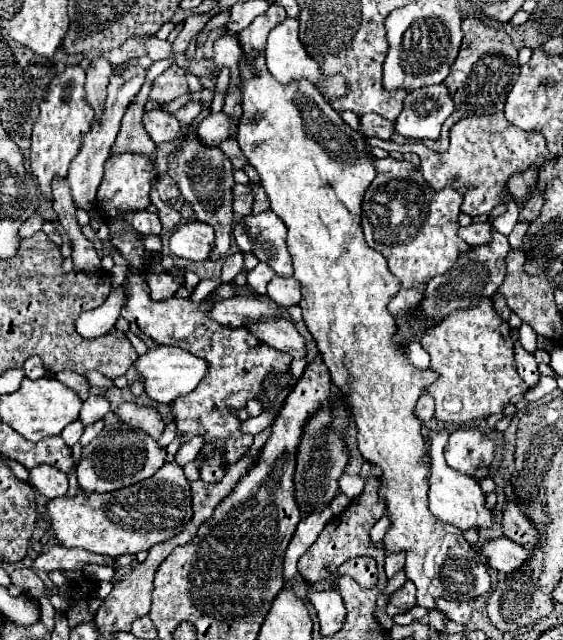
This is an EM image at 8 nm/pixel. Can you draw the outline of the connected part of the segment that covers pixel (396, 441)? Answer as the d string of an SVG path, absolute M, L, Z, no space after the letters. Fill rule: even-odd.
M224 31L224 35L214 41L214 57L210 61L216 65L216 69L212 71L212 81L216 81L220 71L228 67L230 83L234 83L242 93L244 115L236 131L236 141L246 159L256 167L260 183L268 193L270 209L288 227L286 245L294 259L294 279L298 279L302 285L300 307L304 321L316 339L316 347L322 353L326 367L330 369L332 381L348 399L358 427L358 449L368 463L378 465L384 471L380 497L384 499L392 519L392 527L384 535L384 549L390 553L406 551L404 571L418 589L418 605L432 609L434 599L438 597L448 601L476 599L490 589L488 567L480 561L476 549L464 539L458 527L434 519L434 515L428 511L428 465L420 465L420 459L426 455L426 441L422 435L422 423L414 415L414 405L438 375L434 375L430 369L414 369L406 355L402 355L402 351L392 341L392 335L396 333L396 321L388 313L386 305L396 295L400 281L388 271L386 259L376 249L368 247L362 235L362 199L368 185L376 177L376 157L370 153L364 135L342 121L342 117L320 95L316 85L312 85L308 79L278 83L266 69L264 51L256 51L252 57L252 77L242 79L238 71L242 55L244 51L238 33Z

